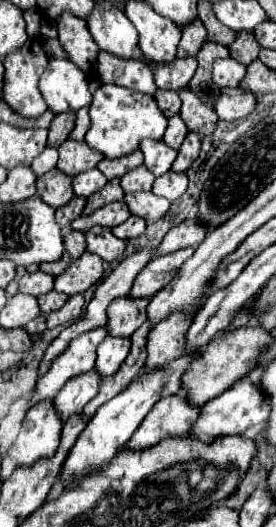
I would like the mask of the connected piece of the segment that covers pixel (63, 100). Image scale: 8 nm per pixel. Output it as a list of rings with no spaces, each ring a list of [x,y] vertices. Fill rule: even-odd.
[[[50,59],[46,65],[46,71],[40,75],[40,91],[42,97],[46,99],[48,107],[54,113],[64,113],[64,111],[78,111],[80,107],[92,103],[92,95],[88,91],[88,81],[86,81],[86,73],[70,63],[70,59]]]

